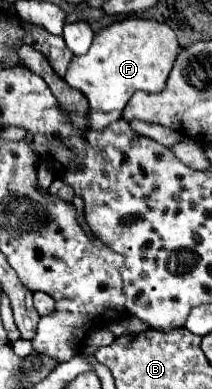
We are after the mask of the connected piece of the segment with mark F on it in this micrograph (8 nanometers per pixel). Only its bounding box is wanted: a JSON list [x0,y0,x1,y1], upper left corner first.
[65,17,179,111]

